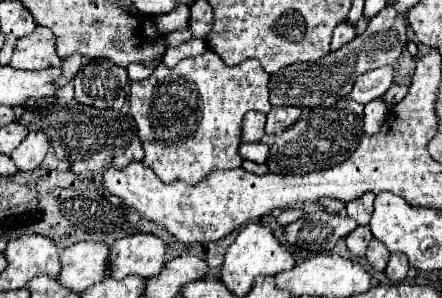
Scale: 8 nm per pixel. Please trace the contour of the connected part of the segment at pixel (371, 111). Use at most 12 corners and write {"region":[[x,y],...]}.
{"region":[[380,98],[368,102],[364,110],[364,132],[376,134],[388,116]]}

